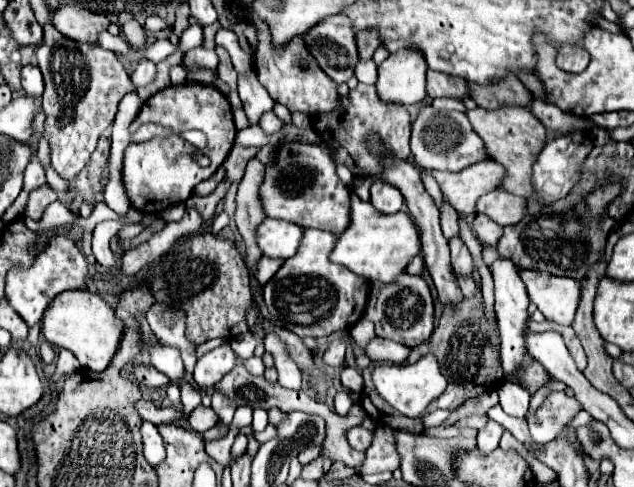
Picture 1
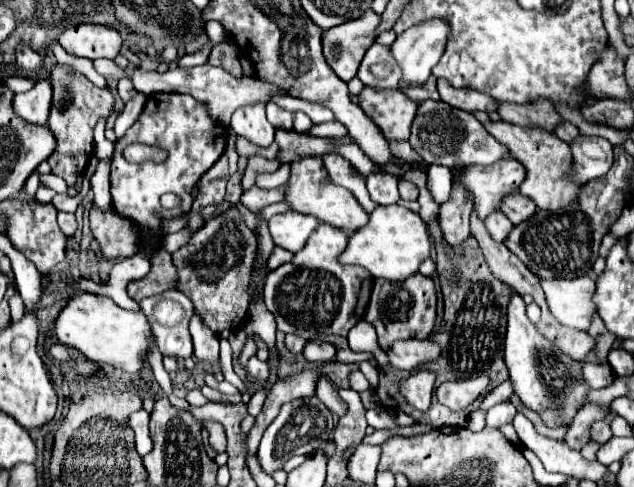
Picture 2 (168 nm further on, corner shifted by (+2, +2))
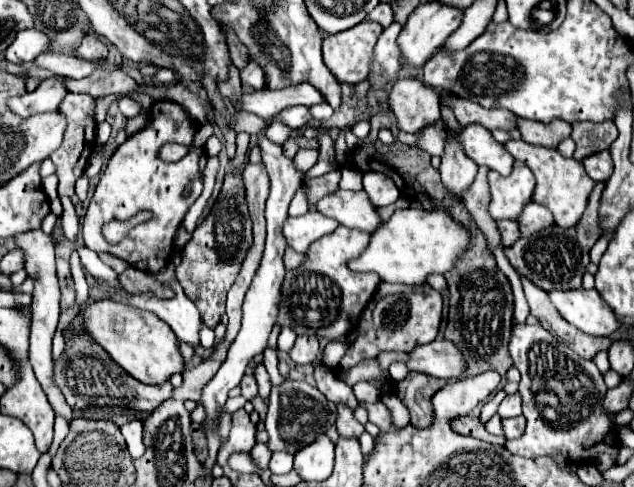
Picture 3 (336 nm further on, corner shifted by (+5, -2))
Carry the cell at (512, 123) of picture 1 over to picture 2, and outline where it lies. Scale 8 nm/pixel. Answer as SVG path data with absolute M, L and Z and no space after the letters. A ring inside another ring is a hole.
M487 121L483 125L499 143L503 143L509 149L513 159L523 163L527 175L519 187L521 195L533 199L539 209L547 209L547 211L557 211L577 199L579 185L567 179L571 167L571 151L569 145L561 141L555 133L549 133L541 127L521 127L507 121Z

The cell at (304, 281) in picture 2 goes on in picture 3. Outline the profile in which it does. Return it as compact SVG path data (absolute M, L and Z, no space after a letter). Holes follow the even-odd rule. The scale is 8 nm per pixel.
M338 227L332 235L324 235L308 249L308 259L302 267L288 271L282 287L282 303L278 311L278 323L292 327L298 335L316 335L330 341L346 337L356 329L358 319L380 285L380 277L374 273L354 273L348 269L348 261L362 255L370 243L370 233Z

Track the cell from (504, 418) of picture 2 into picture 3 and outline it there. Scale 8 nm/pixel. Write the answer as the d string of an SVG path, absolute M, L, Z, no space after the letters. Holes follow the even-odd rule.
M518 393L508 395L500 403L500 407L498 407L498 415L500 417L516 417L516 415L522 415L522 397Z

